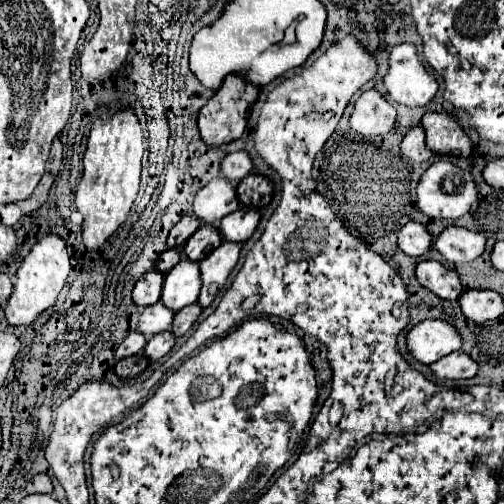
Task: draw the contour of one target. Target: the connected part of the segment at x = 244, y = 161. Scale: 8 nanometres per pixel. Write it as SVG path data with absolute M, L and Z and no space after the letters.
M244 150L228 154L220 164L220 174L230 182L240 182L250 174L250 170L252 170L252 160Z

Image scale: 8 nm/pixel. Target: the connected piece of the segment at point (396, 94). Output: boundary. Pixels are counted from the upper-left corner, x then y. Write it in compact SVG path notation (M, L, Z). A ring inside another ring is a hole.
M398 44L390 52L384 86L390 98L404 106L426 106L438 90L438 82L416 56L414 44Z

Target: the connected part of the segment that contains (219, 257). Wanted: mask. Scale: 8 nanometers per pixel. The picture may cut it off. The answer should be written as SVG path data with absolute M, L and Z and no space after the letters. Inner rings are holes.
M222 242L208 258L200 262L200 274L202 274L202 288L198 296L198 304L202 308L208 308L212 300L216 298L218 290L224 286L228 274L236 266L240 258L240 244Z

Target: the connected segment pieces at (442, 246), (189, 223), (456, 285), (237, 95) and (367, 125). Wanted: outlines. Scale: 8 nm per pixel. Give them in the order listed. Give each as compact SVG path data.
M448 226L436 238L434 248L446 258L446 262L462 264L476 260L484 252L484 244L486 244L484 234L460 226Z
M186 216L182 218L168 236L168 248L180 248L196 230L200 228L200 222L194 216Z
M420 260L416 266L418 282L442 300L456 300L464 290L458 274L436 260Z
M236 74L226 76L224 84L220 86L220 90L208 100L208 104L198 114L198 130L200 130L202 140L208 146L214 146L214 148L220 148L224 144L230 144L230 142L238 140L242 136L244 128L246 128L248 108L250 108L250 104L254 104L256 96L258 96L258 88L256 86L244 84L242 78L238 78Z
M366 90L354 104L350 128L360 136L378 136L390 132L394 120L396 108L378 90Z

